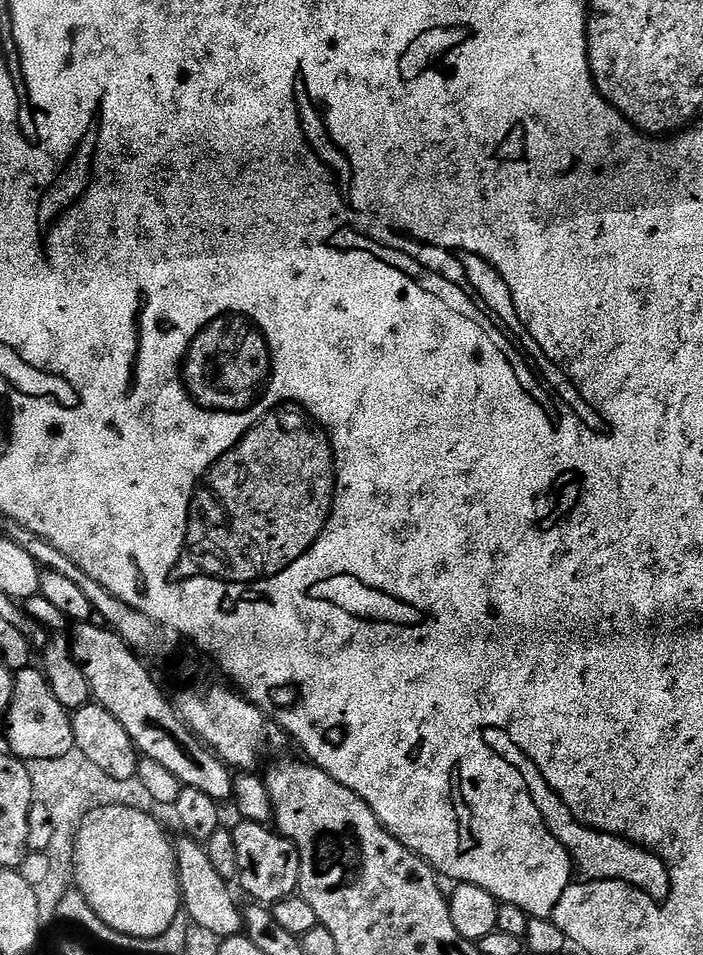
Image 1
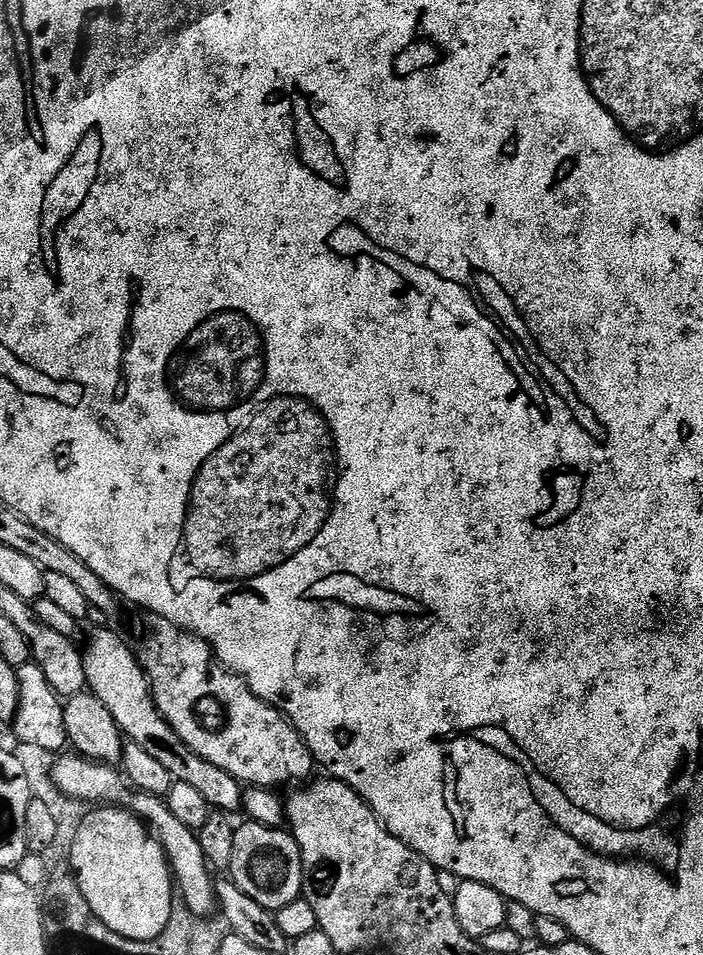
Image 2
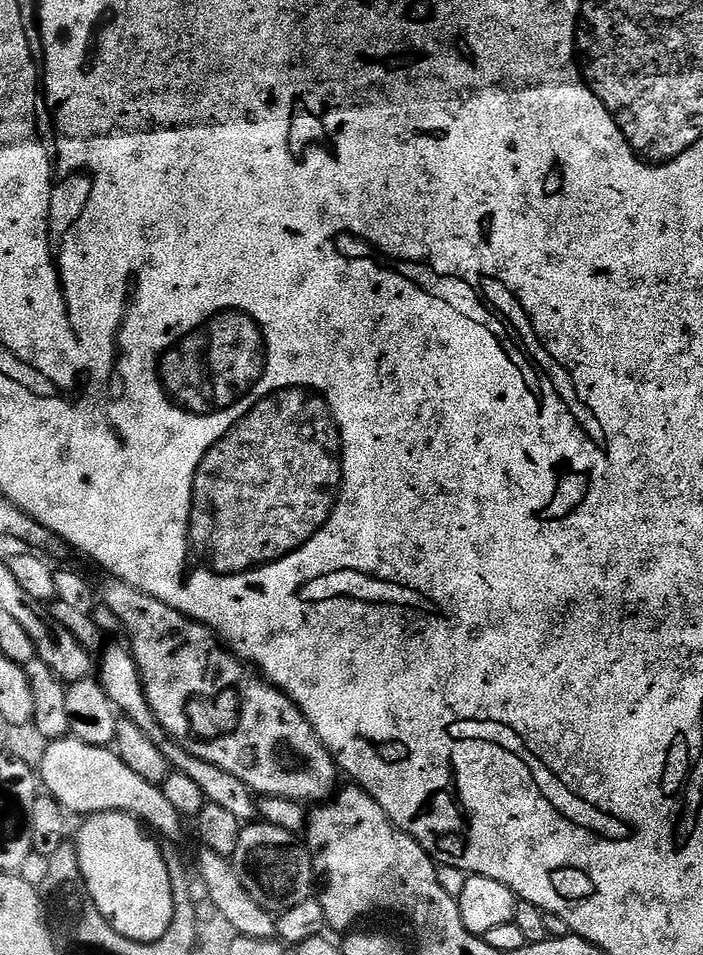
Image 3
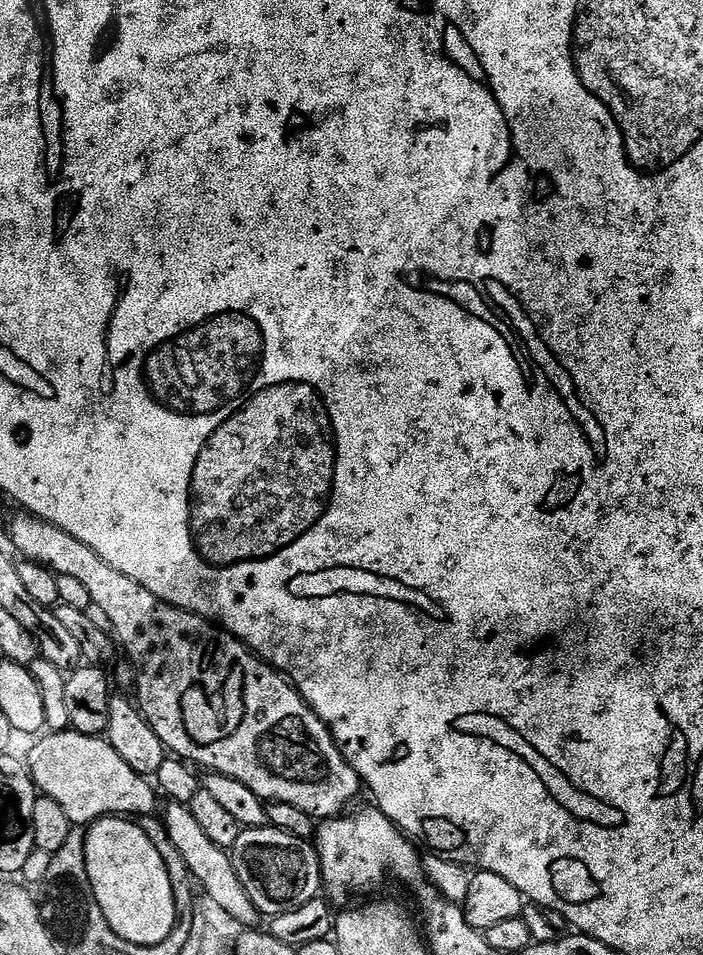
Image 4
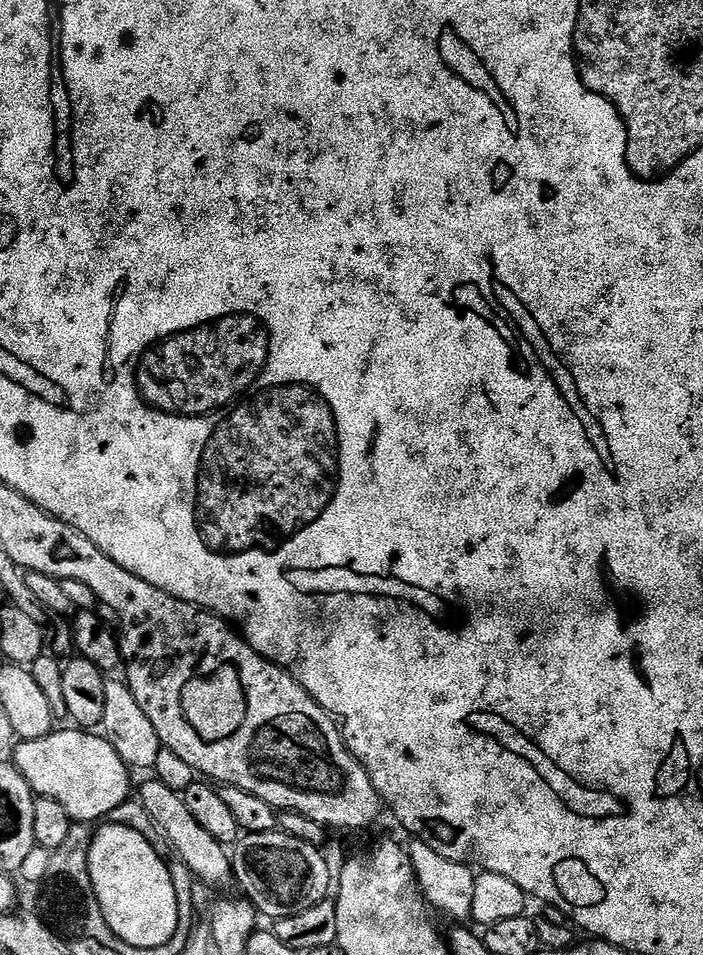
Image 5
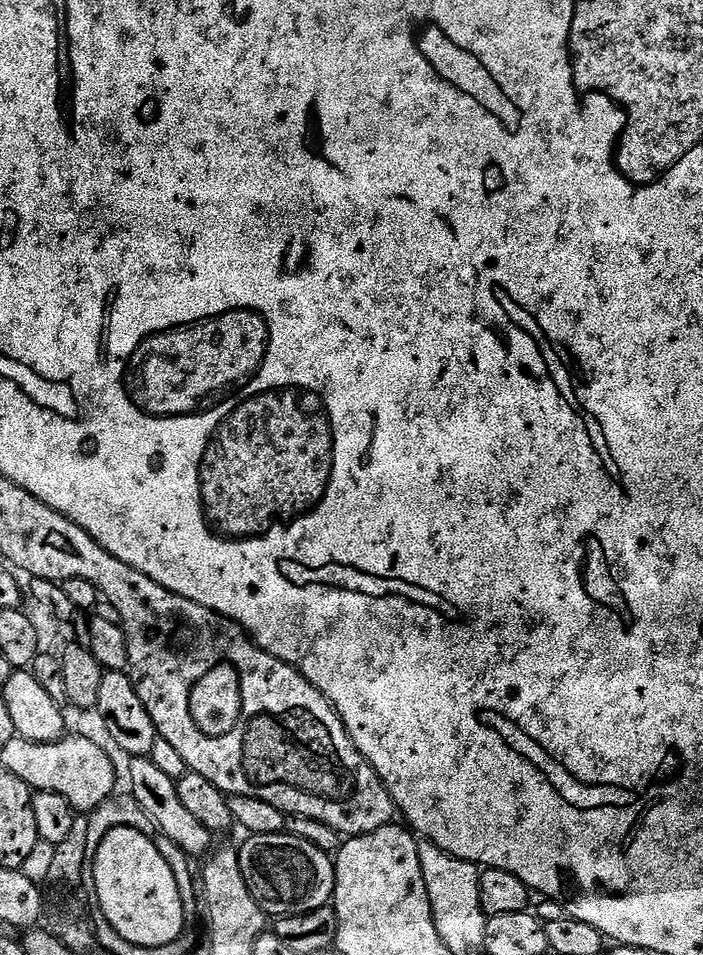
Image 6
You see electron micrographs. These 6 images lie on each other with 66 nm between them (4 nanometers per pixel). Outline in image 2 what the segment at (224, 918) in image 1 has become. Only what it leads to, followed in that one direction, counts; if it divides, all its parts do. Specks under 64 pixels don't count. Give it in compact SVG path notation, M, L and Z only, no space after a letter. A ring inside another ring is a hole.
M76 754L61 755L54 763L52 769L52 780L65 797L75 799L79 802L94 802L93 804L119 804L129 806L129 809L155 831L154 834L164 853L168 857L169 868L172 869L173 881L176 883L177 891L182 893L186 905L190 908L195 919L210 915L218 906L216 898L215 881L211 865L202 851L199 835L179 821L167 803L158 796L146 795L145 792L133 793L131 787L126 783L125 777L111 765L96 763L83 756Z

